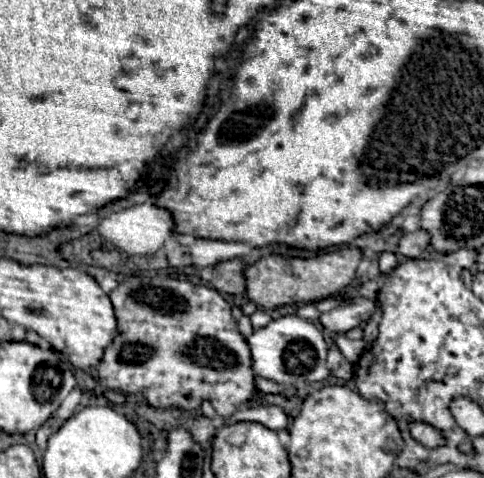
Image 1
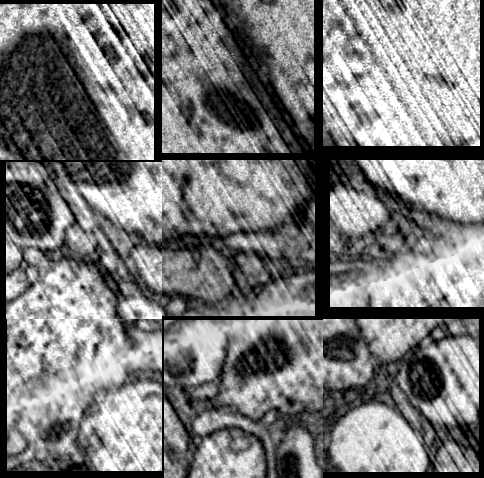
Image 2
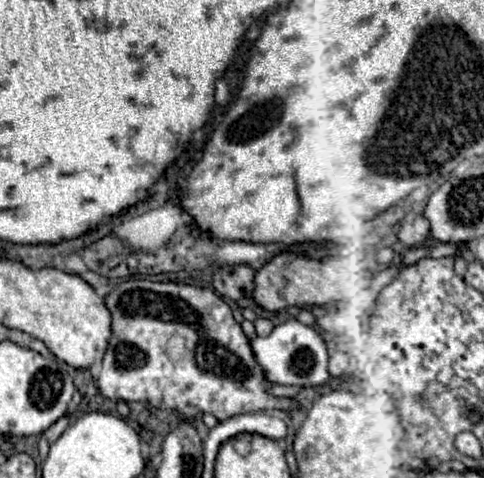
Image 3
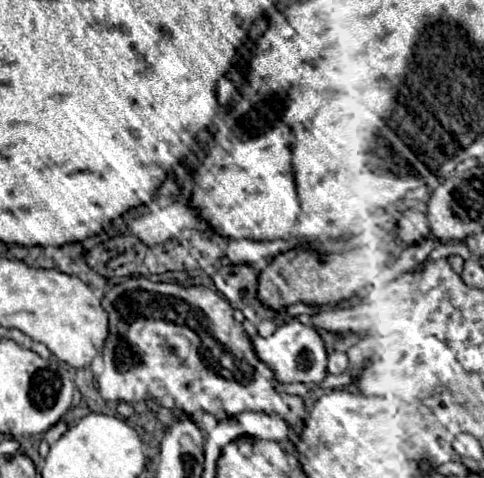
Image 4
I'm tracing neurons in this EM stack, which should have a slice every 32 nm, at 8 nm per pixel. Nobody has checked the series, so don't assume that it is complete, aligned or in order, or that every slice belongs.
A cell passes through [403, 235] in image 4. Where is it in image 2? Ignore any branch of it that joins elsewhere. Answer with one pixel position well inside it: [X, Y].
[83, 243]

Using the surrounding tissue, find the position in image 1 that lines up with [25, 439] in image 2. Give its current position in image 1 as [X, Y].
[458, 444]

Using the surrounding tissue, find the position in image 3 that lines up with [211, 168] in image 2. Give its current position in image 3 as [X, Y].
[272, 181]

